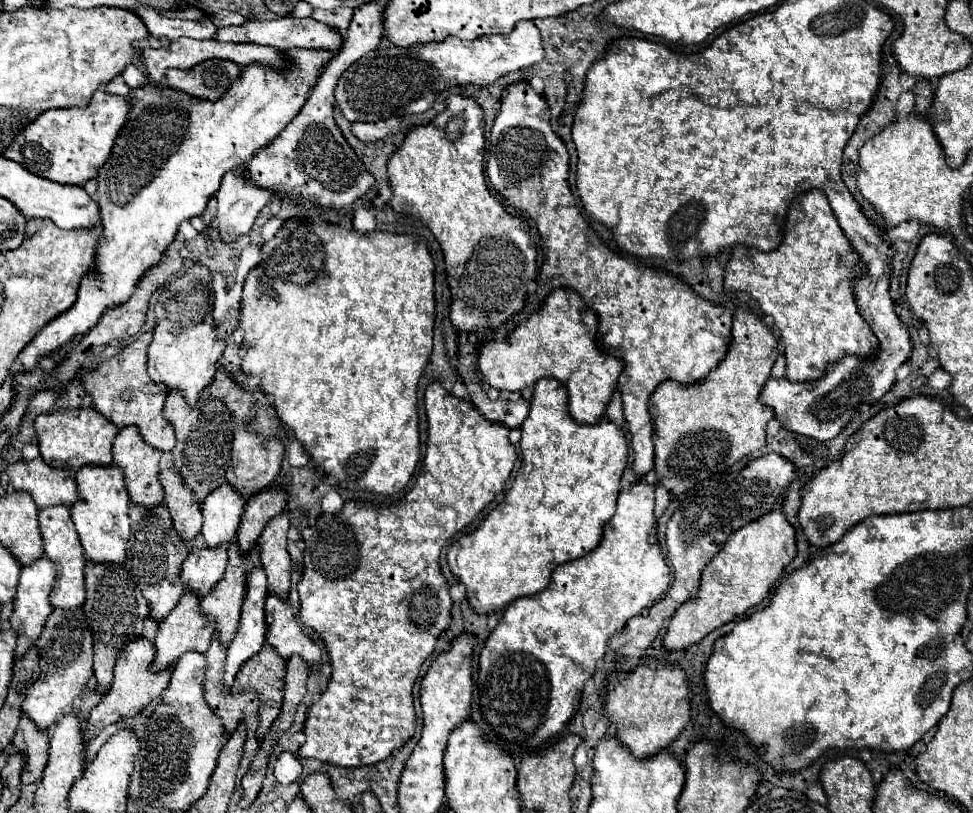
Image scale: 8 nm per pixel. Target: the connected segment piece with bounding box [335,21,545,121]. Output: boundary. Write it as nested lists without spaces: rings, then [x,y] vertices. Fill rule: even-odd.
[[[519,21],[509,35],[489,35],[473,41],[447,37],[437,43],[411,47],[377,47],[353,63],[335,89],[337,105],[349,121],[381,121],[405,113],[423,113],[439,93],[453,85],[493,85],[499,77],[543,61],[543,39],[535,23]]]

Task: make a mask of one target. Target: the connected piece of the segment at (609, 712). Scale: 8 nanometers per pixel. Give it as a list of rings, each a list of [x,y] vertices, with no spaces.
[[[643,659],[631,673],[619,673],[611,681],[605,701],[605,715],[615,723],[615,737],[631,751],[635,759],[649,759],[667,749],[689,721],[689,689],[681,667],[669,669],[657,661]]]

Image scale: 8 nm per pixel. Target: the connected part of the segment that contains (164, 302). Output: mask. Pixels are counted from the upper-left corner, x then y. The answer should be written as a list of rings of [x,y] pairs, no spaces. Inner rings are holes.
[[[195,265],[177,281],[169,283],[155,303],[157,327],[147,353],[149,377],[167,387],[167,391],[181,391],[189,405],[195,405],[199,393],[211,385],[217,363],[225,351],[225,343],[213,331],[213,289],[207,267]]]

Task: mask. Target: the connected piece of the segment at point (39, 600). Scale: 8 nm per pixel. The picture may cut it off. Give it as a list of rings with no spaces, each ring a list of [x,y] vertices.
[[[41,557],[35,563],[25,565],[21,569],[17,595],[15,595],[15,601],[13,601],[13,615],[9,619],[11,621],[11,629],[17,629],[15,659],[19,659],[31,645],[35,645],[35,641],[41,635],[41,629],[43,629],[47,617],[53,611],[53,607],[49,603],[49,591],[51,591],[53,581],[55,581],[55,565],[51,565],[51,561],[47,561],[47,557]]]

